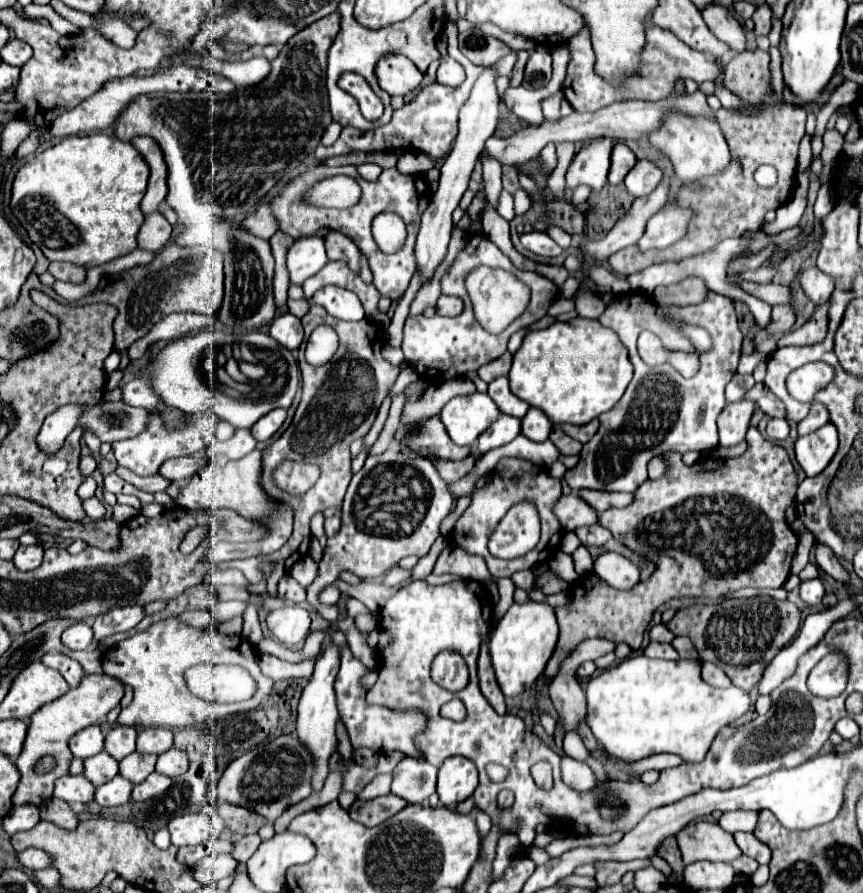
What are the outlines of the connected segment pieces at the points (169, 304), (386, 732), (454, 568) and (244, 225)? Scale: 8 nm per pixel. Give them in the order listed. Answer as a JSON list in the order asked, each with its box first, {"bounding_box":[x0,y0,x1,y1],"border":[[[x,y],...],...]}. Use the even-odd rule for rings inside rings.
[{"bounding_box":[87,243,223,351],"border":[[[169,243],[149,265],[103,277],[87,299],[89,303],[103,301],[117,307],[119,313],[113,323],[115,351],[127,351],[127,347],[145,337],[163,315],[191,311],[213,317],[219,311],[223,299],[223,253],[209,247],[179,247]]]},{"bounding_box":[333,633,425,757],"border":[[[335,633],[333,641],[341,645],[341,669],[335,679],[335,693],[337,693],[337,707],[339,715],[349,731],[349,739],[353,747],[371,747],[375,751],[401,751],[407,756],[416,757],[417,748],[413,745],[415,733],[419,733],[425,725],[425,717],[419,711],[405,711],[405,713],[395,713],[393,709],[379,707],[379,705],[367,705],[365,701],[365,689],[361,687],[361,677],[365,675],[367,667],[351,653],[347,647],[345,635]]]},{"bounding_box":[435,545,499,604],"border":[[[449,545],[435,563],[435,575],[451,573],[463,579],[484,581],[488,592],[495,604],[499,601],[499,593],[495,587],[494,577],[487,571],[485,561],[479,555],[469,555],[465,549],[459,549],[457,545]]]},{"bounding_box":[241,203,277,239],"border":[[[261,203],[251,215],[247,215],[241,221],[241,229],[247,229],[247,233],[255,233],[257,237],[263,237],[263,239],[273,237],[277,231],[277,225],[275,225],[275,219],[271,215],[269,205]]]}]

